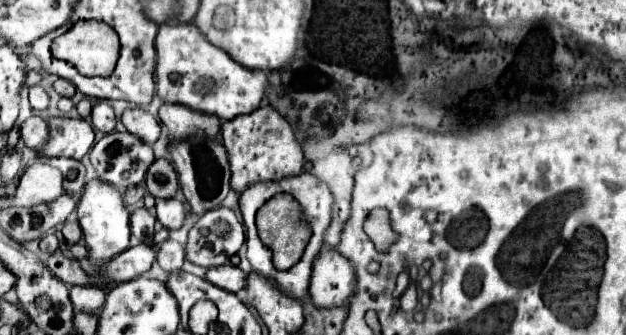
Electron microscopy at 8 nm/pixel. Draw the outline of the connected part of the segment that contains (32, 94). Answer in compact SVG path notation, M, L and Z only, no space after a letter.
M39 85L29 89L29 101L31 101L31 107L37 109L37 111L41 111L41 109L45 109L49 105L49 97L47 97L45 89L39 87Z

